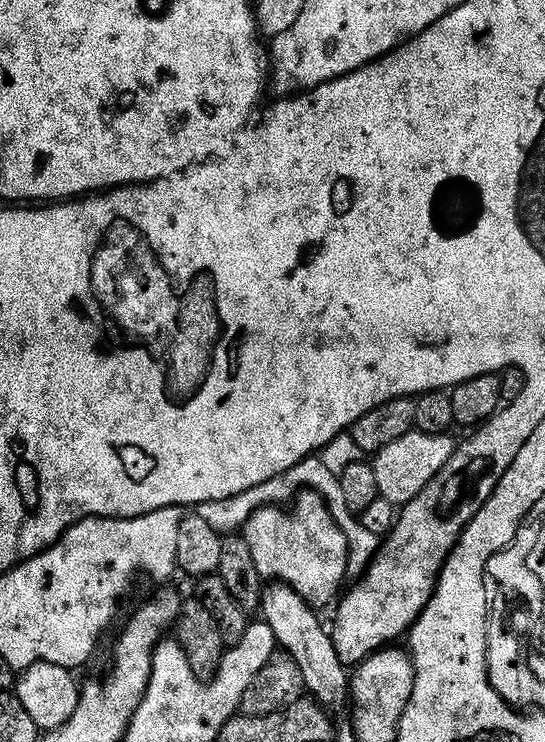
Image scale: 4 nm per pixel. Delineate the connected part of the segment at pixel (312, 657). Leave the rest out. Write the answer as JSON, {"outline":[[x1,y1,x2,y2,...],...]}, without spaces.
{"outline":[[272,582,265,587,264,597,260,599,260,612,263,623,268,624,270,630,274,630,277,645,287,652,290,658,294,658,294,662,298,662,298,670,302,670,307,695,322,705,329,713,337,714,336,712,342,711,344,707,347,709,350,704,350,672,339,658,329,629,327,627,324,629,323,622,316,617,319,616,317,609,303,600,290,586]]}

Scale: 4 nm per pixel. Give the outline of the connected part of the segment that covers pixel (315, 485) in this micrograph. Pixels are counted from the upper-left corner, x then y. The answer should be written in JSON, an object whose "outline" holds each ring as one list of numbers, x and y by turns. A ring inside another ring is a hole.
{"outline":[[309,456,291,468,286,474,278,479,271,479,262,486,256,486,253,490,243,491,242,494,232,498,220,499,218,502,206,502,199,505,198,514,220,535,233,535,241,531,249,519,260,508,280,506,289,503,301,490,311,490,319,493,327,502,331,516,338,522,340,529,346,534,348,546,348,573,351,577,361,577,369,565,374,561,381,545,381,537,371,533,366,526,362,525,359,515,352,512,343,493,339,473,332,470,320,456]]}

